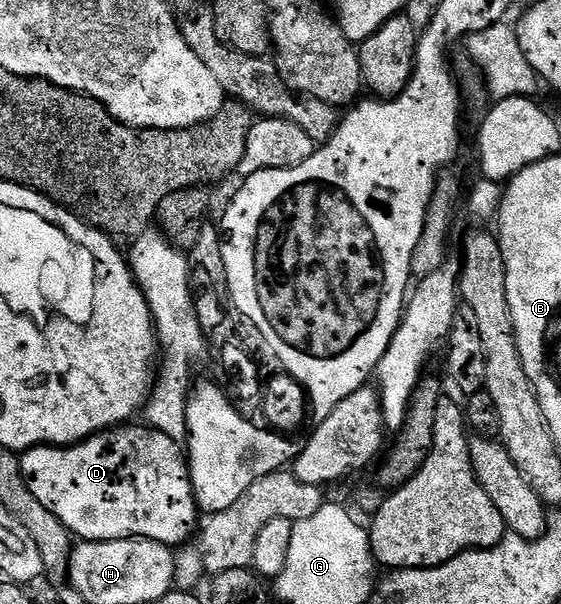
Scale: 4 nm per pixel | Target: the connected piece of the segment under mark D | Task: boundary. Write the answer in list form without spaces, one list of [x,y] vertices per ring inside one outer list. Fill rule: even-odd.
[[[126,423],[119,425],[115,429],[106,429],[103,433],[97,433],[94,437],[89,437],[85,441],[79,441],[75,445],[64,447],[54,447],[51,445],[38,445],[34,448],[24,450],[20,454],[21,478],[27,483],[31,495],[51,511],[51,515],[58,517],[65,526],[69,528],[70,534],[81,541],[109,541],[127,540],[129,538],[145,538],[155,540],[170,547],[180,547],[194,536],[199,525],[199,510],[197,507],[197,497],[193,494],[193,484],[189,478],[189,463],[182,446],[175,439],[163,435],[163,431],[151,429],[141,423]]]

